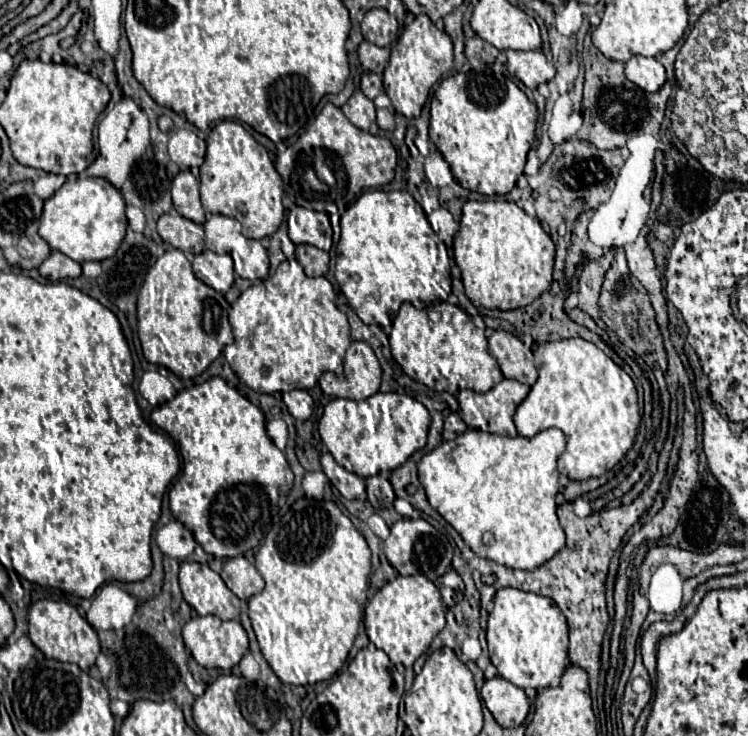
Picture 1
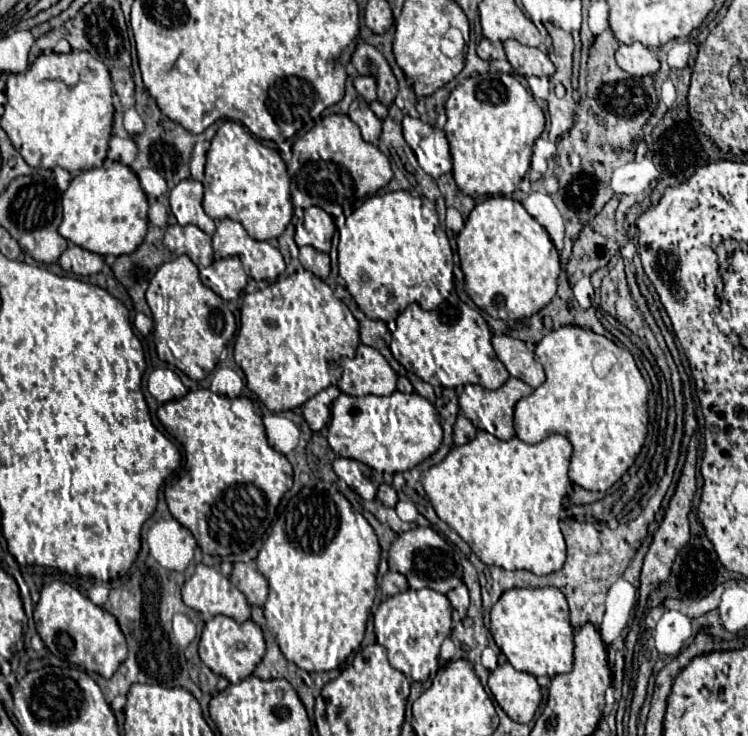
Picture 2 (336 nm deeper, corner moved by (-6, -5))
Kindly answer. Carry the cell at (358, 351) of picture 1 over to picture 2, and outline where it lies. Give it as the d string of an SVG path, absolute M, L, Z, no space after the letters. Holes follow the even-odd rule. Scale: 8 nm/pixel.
M358 345L356 357L342 359L338 389L346 395L390 395L396 391L396 373L372 347Z

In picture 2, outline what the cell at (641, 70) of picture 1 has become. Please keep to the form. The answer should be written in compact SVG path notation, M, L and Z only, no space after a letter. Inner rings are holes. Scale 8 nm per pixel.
M632 43L632 45L620 45L616 51L616 61L620 69L634 77L646 77L646 75L656 75L660 69L660 61L654 51L644 47L642 43Z

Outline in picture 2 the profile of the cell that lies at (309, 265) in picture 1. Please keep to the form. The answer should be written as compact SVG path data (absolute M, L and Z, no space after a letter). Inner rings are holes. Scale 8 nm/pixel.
M300 247L300 263L318 279L326 279L330 273L330 257L314 247Z

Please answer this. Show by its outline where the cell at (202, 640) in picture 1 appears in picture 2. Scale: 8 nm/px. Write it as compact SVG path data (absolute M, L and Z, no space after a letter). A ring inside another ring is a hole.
M216 615L204 625L200 635L200 645L198 645L202 663L208 665L216 675L226 677L230 683L238 683L246 679L248 675L252 675L254 667L260 663L264 655L264 649L266 645L264 645L262 629L254 621L248 619L244 623L238 623L224 615Z

